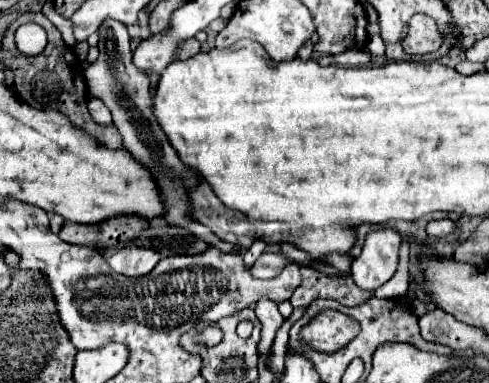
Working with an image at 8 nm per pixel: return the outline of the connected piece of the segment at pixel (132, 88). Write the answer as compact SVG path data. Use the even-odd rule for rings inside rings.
M109 19L107 23L103 23L103 27L99 27L99 45L97 47L99 47L99 59L85 69L87 91L91 97L99 97L109 107L109 111L113 115L113 123L117 125L119 133L123 135L123 147L127 151L131 151L131 155L135 155L135 159L139 159L139 163L145 163L149 167L149 171L155 175L155 179L159 181L159 189L161 189L161 195L167 205L165 221L169 225L191 229L193 235L207 239L213 247L221 249L223 253L237 253L239 249L235 245L217 239L209 227L203 227L201 223L191 221L191 217L187 215L191 209L191 205L187 201L187 189L195 187L197 179L195 179L195 173L189 167L185 167L185 163L179 159L177 151L173 149L173 145L169 143L167 135L163 133L161 125L157 123L157 119L153 115L151 85L149 85L147 75L133 65L133 53L129 49L129 33L127 33L125 25L115 23L115 19Z

